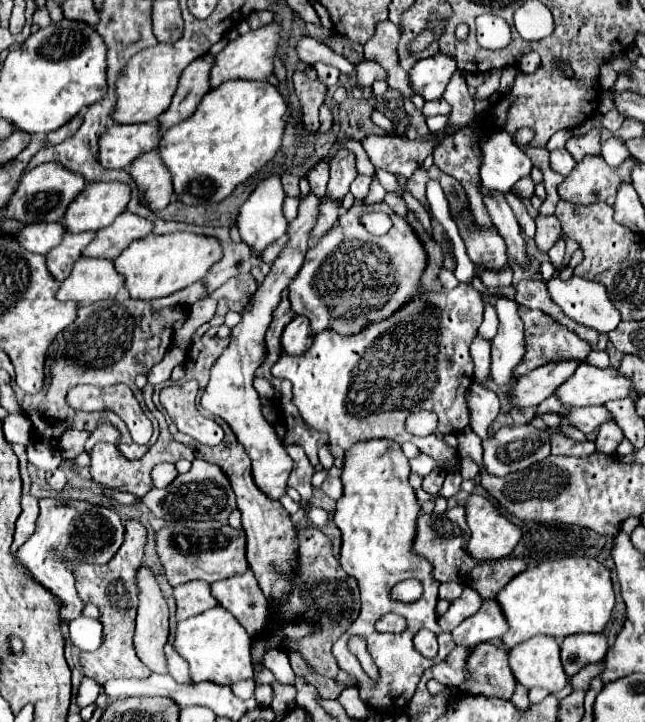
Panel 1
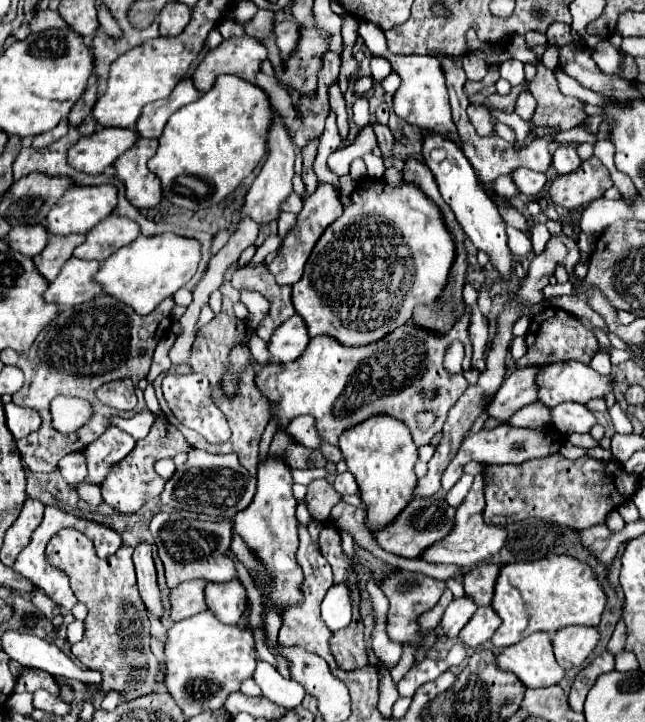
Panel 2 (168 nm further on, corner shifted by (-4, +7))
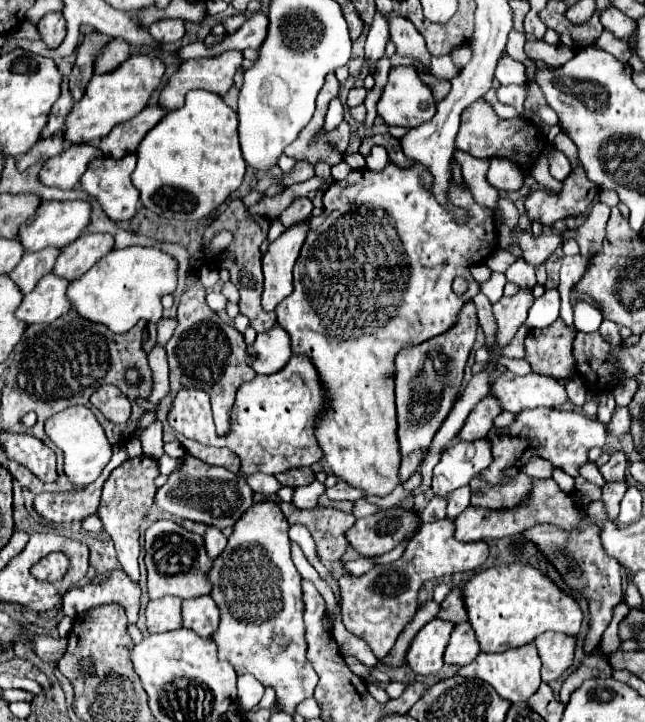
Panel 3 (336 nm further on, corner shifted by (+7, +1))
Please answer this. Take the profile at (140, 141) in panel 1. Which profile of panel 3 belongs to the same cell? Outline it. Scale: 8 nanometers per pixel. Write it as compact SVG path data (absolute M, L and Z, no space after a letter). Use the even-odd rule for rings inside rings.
M71 145L63 153L47 159L39 171L39 179L47 187L71 189L79 183L91 159L101 157L101 151L91 145Z

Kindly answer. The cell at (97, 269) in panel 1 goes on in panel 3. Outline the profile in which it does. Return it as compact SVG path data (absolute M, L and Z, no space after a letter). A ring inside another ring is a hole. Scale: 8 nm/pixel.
M53 273L41 277L37 287L23 297L21 305L15 311L15 317L27 325L53 323L55 319L65 315L71 307L65 295L67 287L69 287L69 281Z

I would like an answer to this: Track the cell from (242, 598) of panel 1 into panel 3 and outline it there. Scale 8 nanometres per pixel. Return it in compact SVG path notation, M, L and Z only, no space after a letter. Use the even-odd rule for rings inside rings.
M209 595L185 599L181 615L183 615L183 627L195 631L201 637L209 637L219 625L219 609Z

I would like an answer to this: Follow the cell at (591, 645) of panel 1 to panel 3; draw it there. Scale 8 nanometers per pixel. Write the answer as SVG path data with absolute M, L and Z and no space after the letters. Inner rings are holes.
M541 633L537 635L533 643L537 645L539 657L543 661L541 679L545 683L559 679L561 673L571 667L573 651L575 651L575 637L563 635L563 633Z

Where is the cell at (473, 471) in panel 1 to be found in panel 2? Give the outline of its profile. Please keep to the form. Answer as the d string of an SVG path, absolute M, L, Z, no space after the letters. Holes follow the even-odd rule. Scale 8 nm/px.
M476 475L470 493L464 497L462 505L456 511L456 525L454 525L452 533L448 537L444 537L442 541L434 543L422 555L422 559L436 561L436 563L456 563L456 565L472 567L472 565L484 563L490 557L494 557L502 549L508 533L500 525L488 525L482 515L484 515L484 485L482 485L482 476Z

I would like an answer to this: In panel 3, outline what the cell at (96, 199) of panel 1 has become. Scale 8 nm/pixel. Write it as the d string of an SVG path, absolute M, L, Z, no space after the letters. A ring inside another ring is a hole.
M43 201L33 219L19 227L19 241L25 251L41 251L45 247L65 247L75 241L87 227L91 217L91 203L87 201Z

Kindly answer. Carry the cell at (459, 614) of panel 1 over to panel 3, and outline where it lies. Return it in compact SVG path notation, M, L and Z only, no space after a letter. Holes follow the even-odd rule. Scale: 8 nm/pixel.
M433 619L427 623L411 643L407 653L407 665L417 675L435 675L443 667L443 651L447 647L453 623Z

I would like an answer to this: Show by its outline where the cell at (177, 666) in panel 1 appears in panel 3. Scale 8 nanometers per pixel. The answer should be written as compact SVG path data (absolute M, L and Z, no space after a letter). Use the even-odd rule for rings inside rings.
M113 569L109 571L109 577L103 583L97 585L89 583L81 589L71 589L63 597L63 611L65 615L75 617L97 605L119 603L127 613L129 623L137 623L139 597L141 597L139 585L133 583L125 573L121 573L121 569Z

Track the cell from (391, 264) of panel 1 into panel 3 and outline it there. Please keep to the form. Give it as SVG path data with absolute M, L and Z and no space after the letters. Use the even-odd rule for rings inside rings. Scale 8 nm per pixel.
M387 161L383 171L357 169L357 171L349 173L349 179L333 181L331 187L323 195L323 223L315 231L307 233L307 239L305 239L305 243L301 247L301 255L299 255L299 259L295 263L295 269L293 269L295 291L287 299L283 299L275 309L277 323L291 337L293 353L305 355L305 357L311 359L311 363L315 365L315 369L319 373L321 385L325 387L325 399L327 399L325 401L325 415L317 417L315 437L319 441L319 447L323 449L323 459L325 459L327 467L331 469L333 475L347 481L349 485L361 487L367 495L379 495L379 497L391 493L399 485L397 473L399 473L401 457L399 457L397 435L395 435L397 433L397 415L395 415L395 393L393 393L393 389L395 389L393 375L395 375L397 351L401 351L405 347L411 347L411 345L419 345L419 343L423 343L427 339L433 339L433 337L445 333L449 327L453 327L457 323L457 315L461 311L461 305L465 305L467 301L473 299L473 295L479 293L479 283L471 277L469 267L483 263L497 249L497 229L495 229L495 237L493 237L493 211L489 211L489 207L481 207L479 203L475 203L475 199L473 199L473 195L469 191L469 185L465 185L465 183L459 185L453 179L449 183L447 197L451 197L451 203L455 203L455 207L461 207L469 217L463 225L459 225L453 219L453 215L445 207L441 207L441 203L435 201L433 191L427 191L427 189L421 187L421 183L419 183L421 179L425 183L433 183L433 175L429 175L429 171L425 171L425 167L421 167L421 163L413 163L413 167L403 169L403 167L397 167L393 161ZM455 277L465 277L469 281L471 287L469 287L465 297L457 297L453 293L451 283L453 283Z

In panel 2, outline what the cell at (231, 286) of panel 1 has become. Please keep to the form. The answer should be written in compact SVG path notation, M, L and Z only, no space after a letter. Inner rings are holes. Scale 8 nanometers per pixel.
M322 183L318 185L318 189L304 199L304 209L298 213L298 223L294 225L294 229L288 233L282 249L278 251L276 259L272 263L268 263L268 271L274 275L274 279L280 285L294 285L304 271L304 265L310 257L312 247L316 245L316 241L320 239L320 235L324 233L324 229L334 223L340 215L342 215L342 201L340 201L340 193L332 183Z

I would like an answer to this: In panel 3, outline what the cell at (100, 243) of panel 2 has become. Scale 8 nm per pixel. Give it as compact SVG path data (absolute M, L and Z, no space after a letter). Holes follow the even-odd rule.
M83 233L65 249L61 249L53 273L75 281L87 273L101 257L113 249L113 237L109 233Z

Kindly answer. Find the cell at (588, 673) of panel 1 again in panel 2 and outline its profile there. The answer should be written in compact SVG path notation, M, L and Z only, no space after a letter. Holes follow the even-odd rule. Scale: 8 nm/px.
M620 621L614 629L612 639L608 641L608 653L612 653L614 657L620 655L624 651L624 641L626 641L626 625L624 625L624 621Z

